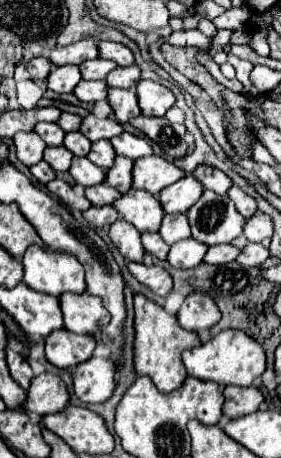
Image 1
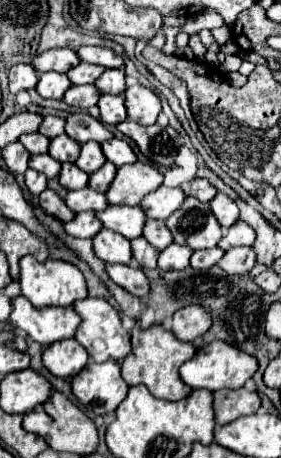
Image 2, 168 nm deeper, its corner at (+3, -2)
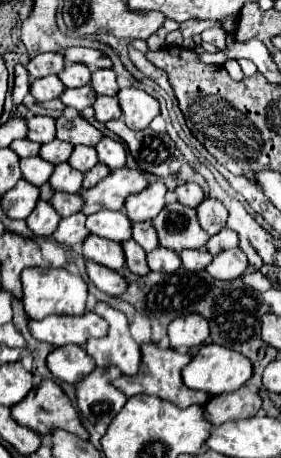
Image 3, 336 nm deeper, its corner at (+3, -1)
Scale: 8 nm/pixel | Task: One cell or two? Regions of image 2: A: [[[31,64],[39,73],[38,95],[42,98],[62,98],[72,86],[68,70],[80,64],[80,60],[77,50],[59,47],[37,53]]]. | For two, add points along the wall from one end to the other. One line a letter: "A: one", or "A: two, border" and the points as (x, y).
A: two, border (39, 73), (49, 70), (66, 73)

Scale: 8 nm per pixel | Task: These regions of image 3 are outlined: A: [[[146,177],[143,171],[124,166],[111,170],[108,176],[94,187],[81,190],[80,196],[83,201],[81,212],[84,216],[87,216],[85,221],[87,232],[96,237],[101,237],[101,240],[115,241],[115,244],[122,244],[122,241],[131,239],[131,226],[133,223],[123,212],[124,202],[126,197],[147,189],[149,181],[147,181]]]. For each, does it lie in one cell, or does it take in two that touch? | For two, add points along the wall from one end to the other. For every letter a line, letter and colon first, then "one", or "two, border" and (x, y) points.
A: two, border (122, 211), (103, 209), (90, 213), (87, 216)

